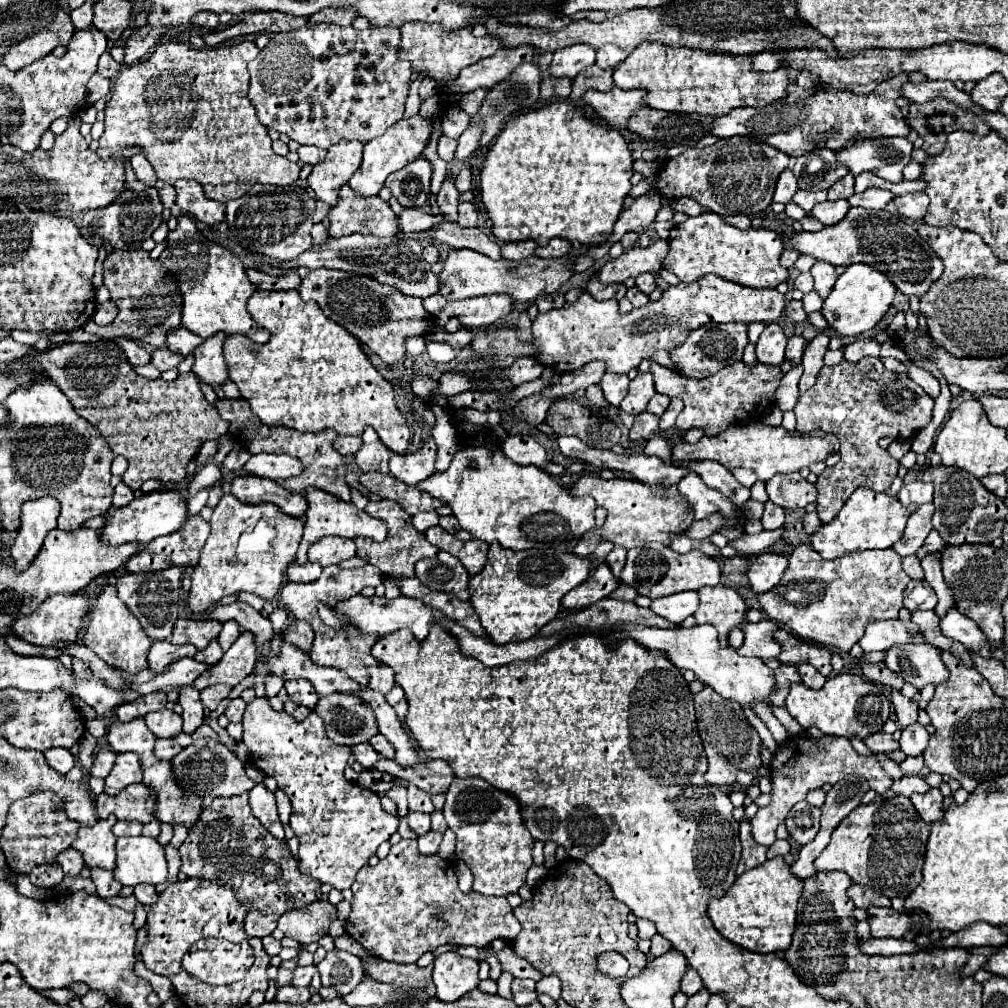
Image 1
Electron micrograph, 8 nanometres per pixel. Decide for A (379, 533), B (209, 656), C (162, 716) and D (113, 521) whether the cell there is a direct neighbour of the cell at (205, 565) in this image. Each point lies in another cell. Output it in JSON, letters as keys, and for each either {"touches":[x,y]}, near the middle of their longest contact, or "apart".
{"A":{"touches":[300,540]},"B":"apart","C":"apart","D":"apart"}

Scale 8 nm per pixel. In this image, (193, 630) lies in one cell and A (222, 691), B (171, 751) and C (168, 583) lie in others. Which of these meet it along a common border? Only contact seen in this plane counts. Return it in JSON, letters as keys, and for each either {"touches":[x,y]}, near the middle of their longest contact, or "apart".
{"A":"apart","B":"apart","C":{"touches":[172,628]}}

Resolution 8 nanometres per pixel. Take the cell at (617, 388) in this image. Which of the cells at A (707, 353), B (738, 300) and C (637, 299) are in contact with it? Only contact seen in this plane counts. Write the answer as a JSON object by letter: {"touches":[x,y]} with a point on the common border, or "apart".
{"A":"apart","B":{"touches":[615,373]},"C":"apart"}

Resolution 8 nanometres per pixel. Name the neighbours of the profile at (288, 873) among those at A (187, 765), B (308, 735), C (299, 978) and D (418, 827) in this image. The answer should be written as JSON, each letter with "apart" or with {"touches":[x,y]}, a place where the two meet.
{"A":{"touches":[236,795]},"B":{"touches":[306,874]},"C":"apart","D":"apart"}

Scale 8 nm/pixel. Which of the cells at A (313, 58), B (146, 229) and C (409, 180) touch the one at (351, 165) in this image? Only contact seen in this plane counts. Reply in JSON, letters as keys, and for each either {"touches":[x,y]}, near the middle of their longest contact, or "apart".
{"A":{"touches":[346,139]},"B":"apart","C":"apart"}

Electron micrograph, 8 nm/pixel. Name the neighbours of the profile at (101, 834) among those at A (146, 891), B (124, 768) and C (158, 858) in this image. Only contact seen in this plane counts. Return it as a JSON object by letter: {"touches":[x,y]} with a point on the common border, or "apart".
{"A":"apart","B":"apart","C":{"touches":[115,853]}}

